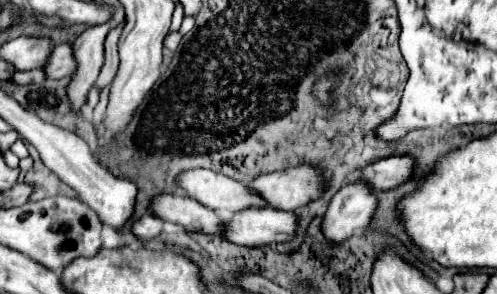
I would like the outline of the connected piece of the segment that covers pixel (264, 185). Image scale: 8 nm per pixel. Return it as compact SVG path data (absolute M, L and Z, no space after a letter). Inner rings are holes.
M312 165L300 169L284 169L274 173L264 173L246 183L258 197L262 197L268 207L294 211L316 199L324 187L324 175Z

